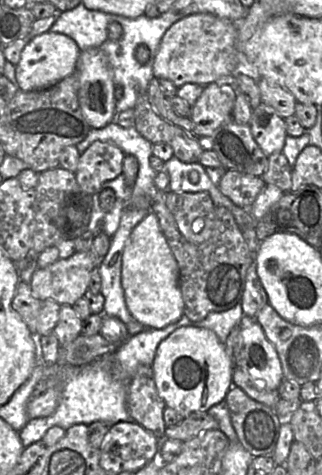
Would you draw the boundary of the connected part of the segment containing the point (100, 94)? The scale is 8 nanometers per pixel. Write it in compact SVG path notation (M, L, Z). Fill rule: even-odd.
M100 48L82 50L76 70L79 79L78 101L82 115L91 128L112 123L116 114L113 71Z

